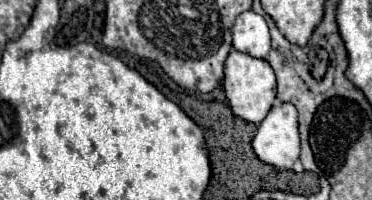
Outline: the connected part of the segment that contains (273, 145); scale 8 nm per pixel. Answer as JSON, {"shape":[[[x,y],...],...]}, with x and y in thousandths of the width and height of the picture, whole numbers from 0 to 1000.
{"shape":[[[739,510],[675,710],[691,790],[745,850],[777,850],[804,790],[798,540]]]}

